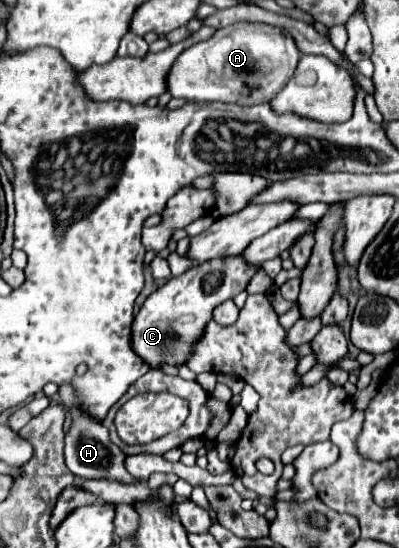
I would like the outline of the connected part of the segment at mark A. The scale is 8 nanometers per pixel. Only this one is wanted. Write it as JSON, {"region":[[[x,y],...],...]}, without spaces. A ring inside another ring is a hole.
{"region":[[[239,22],[217,30],[209,40],[183,50],[175,66],[167,72],[167,92],[187,102],[231,102],[255,106],[273,100],[273,96],[293,78],[299,62],[299,50],[291,34],[269,24]]]}

